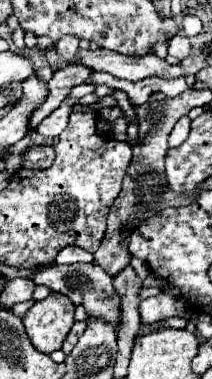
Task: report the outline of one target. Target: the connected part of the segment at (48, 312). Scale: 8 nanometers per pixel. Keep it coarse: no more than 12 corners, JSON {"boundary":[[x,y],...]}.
{"boundary":[[50,292],[22,318],[34,348],[60,350],[76,306]]}

